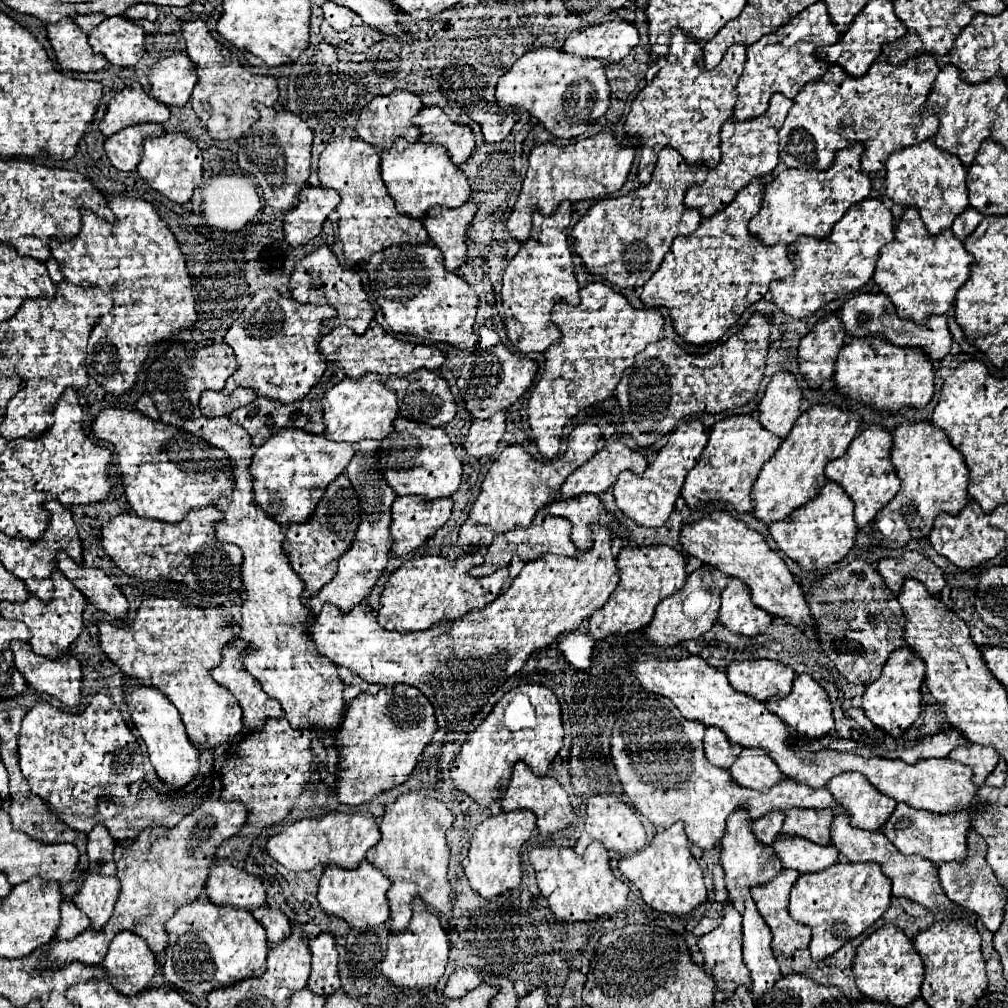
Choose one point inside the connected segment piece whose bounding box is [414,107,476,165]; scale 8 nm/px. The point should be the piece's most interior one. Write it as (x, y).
(436, 127)

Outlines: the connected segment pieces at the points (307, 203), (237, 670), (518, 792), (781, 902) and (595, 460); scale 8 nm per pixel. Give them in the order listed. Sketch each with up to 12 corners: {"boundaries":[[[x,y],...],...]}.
{"boundaries":[[[304,187],[300,203],[284,217],[292,247],[314,239],[340,195]],[[240,643],[222,649],[212,679],[244,711],[244,737],[282,707],[240,665]],[[514,765],[504,811],[532,811],[542,835],[570,825],[574,811],[554,777]],[[798,871],[752,889],[760,915],[772,929],[772,949],[792,953],[810,943],[808,925],[788,913]],[[612,439],[568,475],[560,495],[602,493],[630,469],[640,475],[644,453]]]}

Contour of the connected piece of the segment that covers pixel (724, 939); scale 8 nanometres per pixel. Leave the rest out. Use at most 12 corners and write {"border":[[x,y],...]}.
{"border":[[724,905],[722,925],[700,937],[704,965],[724,993],[750,987],[742,917]]}

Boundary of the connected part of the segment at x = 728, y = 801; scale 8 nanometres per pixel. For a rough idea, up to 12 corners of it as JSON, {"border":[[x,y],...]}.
{"border":[[634,693],[610,737],[630,803],[712,849],[738,807],[842,811],[826,787],[740,787],[702,749],[704,723]]}

